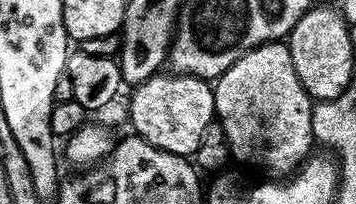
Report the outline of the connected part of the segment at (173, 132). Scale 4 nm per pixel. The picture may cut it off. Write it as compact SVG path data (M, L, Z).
M156 74L145 82L134 85L131 96L131 124L134 135L145 142L178 156L194 157L201 146L205 126L216 119L215 90L200 76Z

